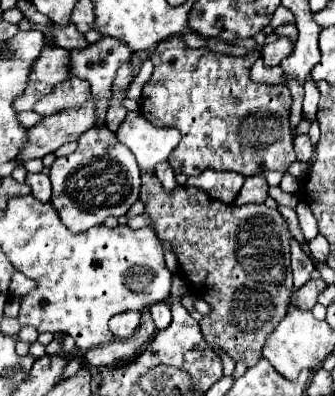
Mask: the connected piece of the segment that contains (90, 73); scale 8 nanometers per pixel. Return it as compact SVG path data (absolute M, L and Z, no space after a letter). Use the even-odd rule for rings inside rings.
M103 37L101 41L87 47L87 51L71 53L71 71L75 71L75 77L91 83L91 93L97 99L97 107L99 107L97 125L105 123L107 95L111 91L117 69L129 57L131 57L131 49L123 47L119 39L111 39L111 37Z

